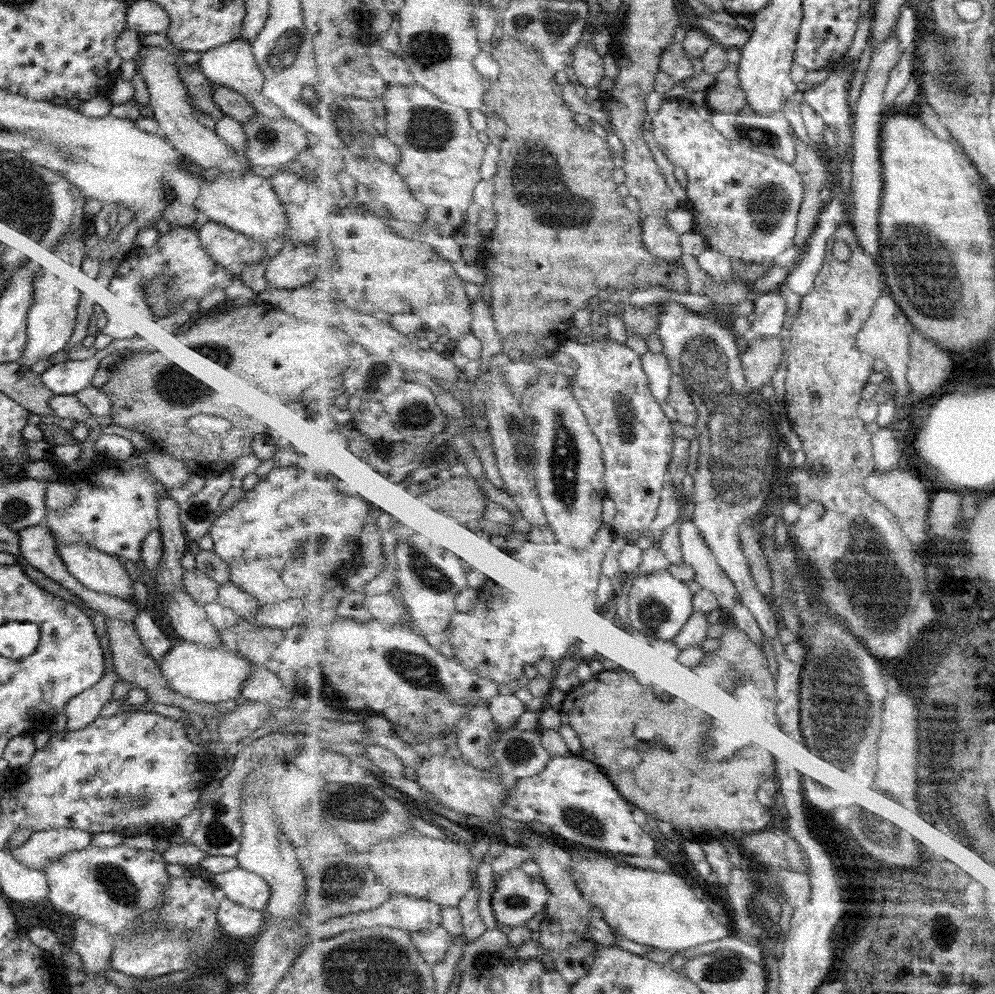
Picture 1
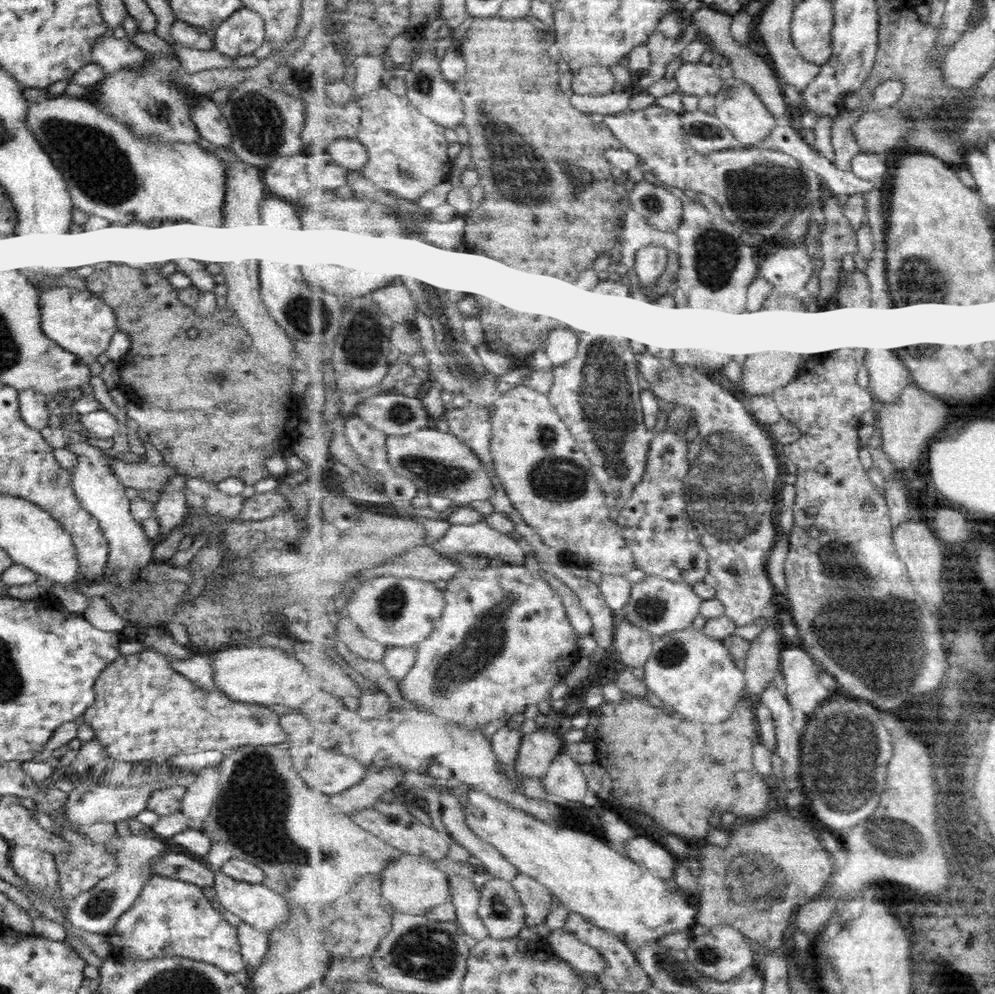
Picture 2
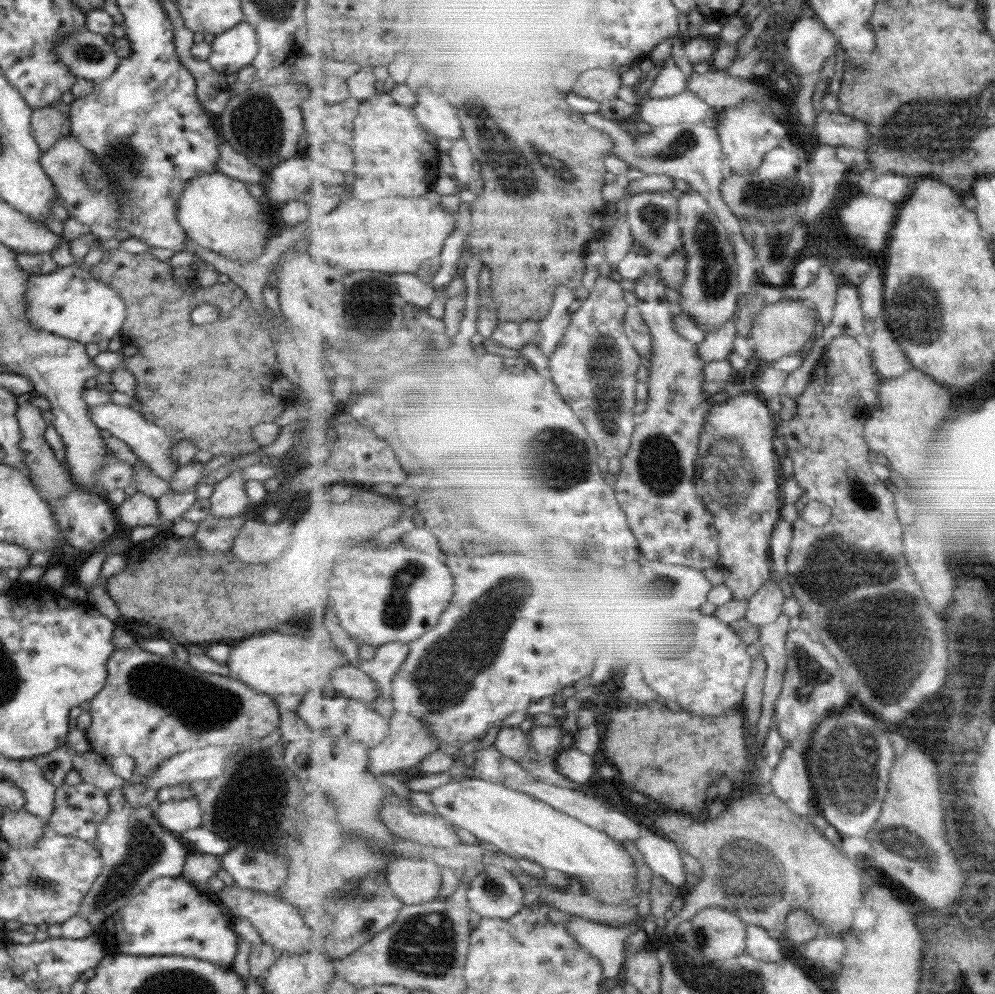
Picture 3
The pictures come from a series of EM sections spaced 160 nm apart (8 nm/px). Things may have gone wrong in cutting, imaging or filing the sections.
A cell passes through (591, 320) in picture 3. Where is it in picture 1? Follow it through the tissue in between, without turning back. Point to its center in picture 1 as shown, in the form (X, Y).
(610, 385)

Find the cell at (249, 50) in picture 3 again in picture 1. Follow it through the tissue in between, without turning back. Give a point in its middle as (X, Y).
(257, 9)

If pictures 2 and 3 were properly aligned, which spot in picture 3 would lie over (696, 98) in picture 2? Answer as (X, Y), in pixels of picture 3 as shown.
(696, 102)

